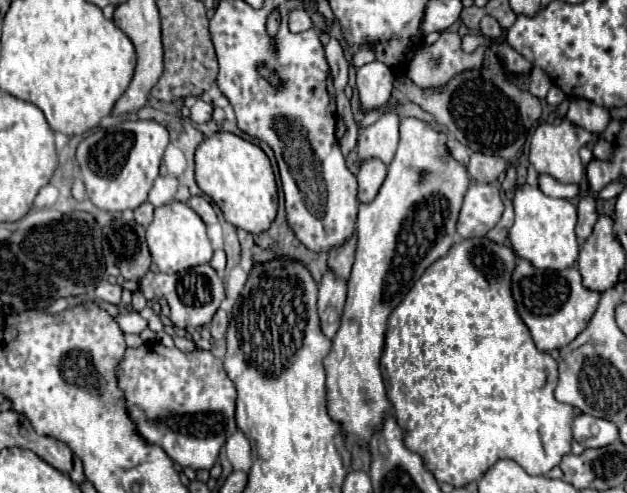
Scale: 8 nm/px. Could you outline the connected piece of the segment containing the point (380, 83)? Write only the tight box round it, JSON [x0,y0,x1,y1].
[356,61,394,113]

